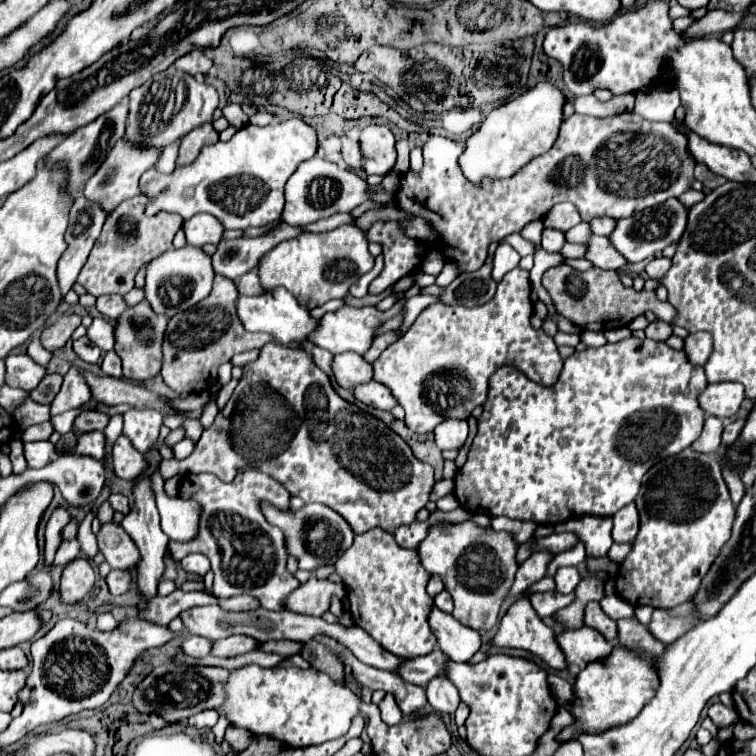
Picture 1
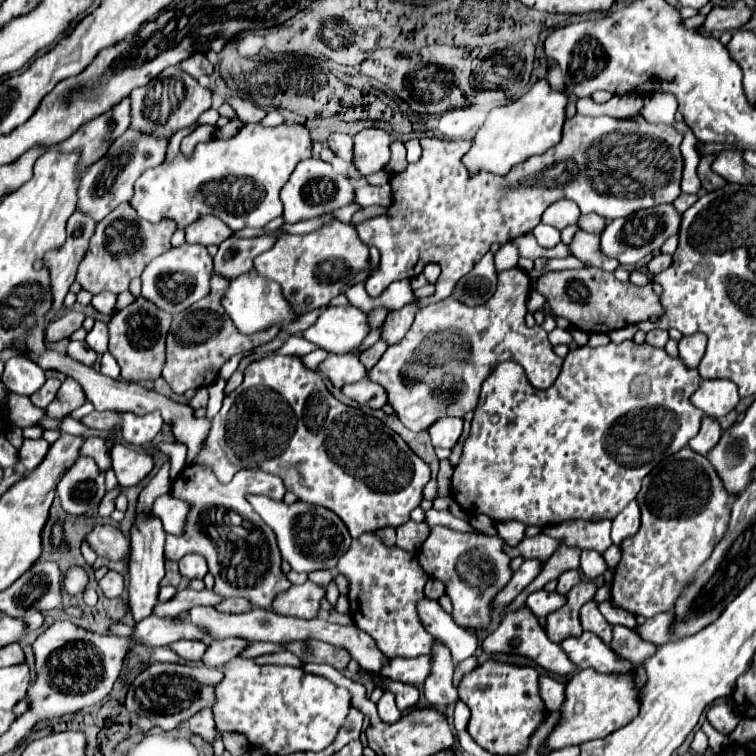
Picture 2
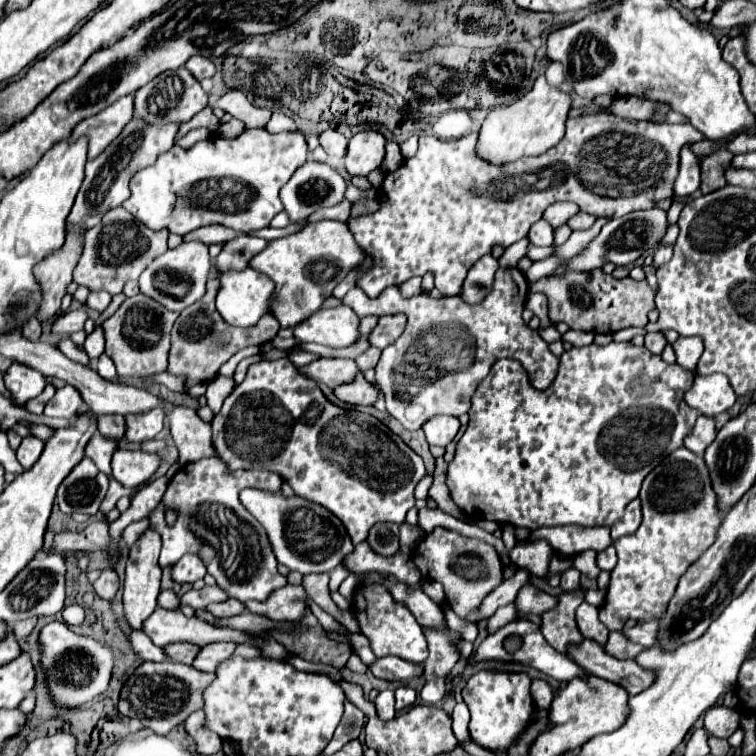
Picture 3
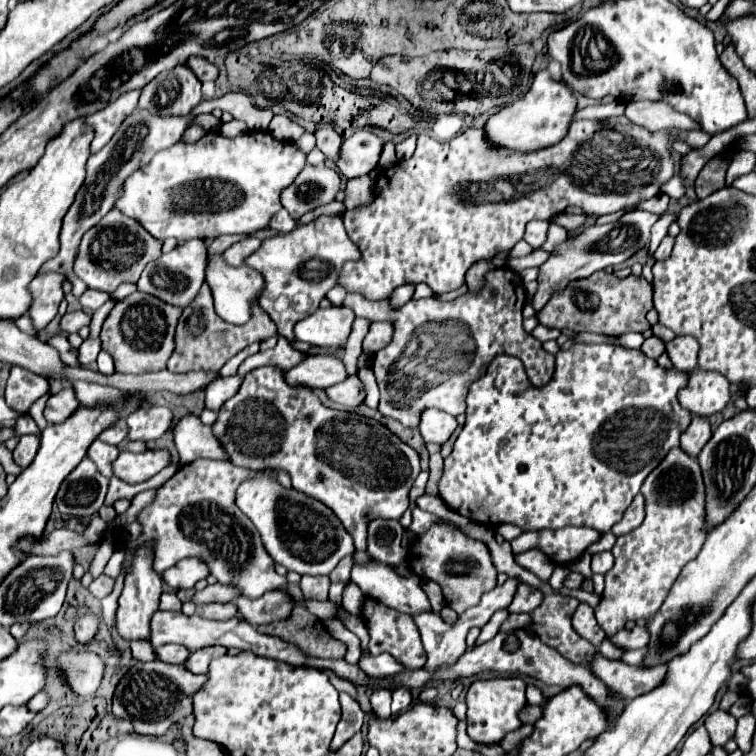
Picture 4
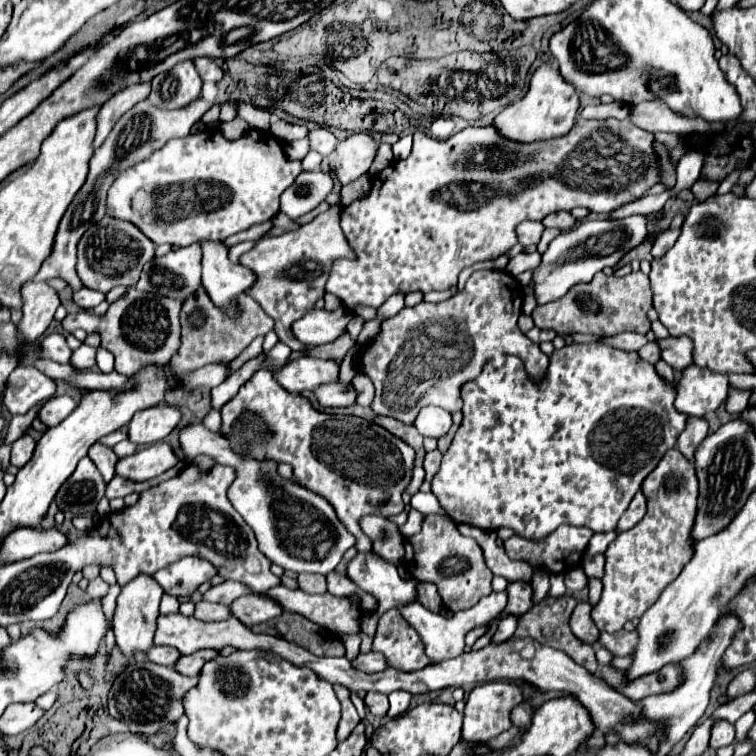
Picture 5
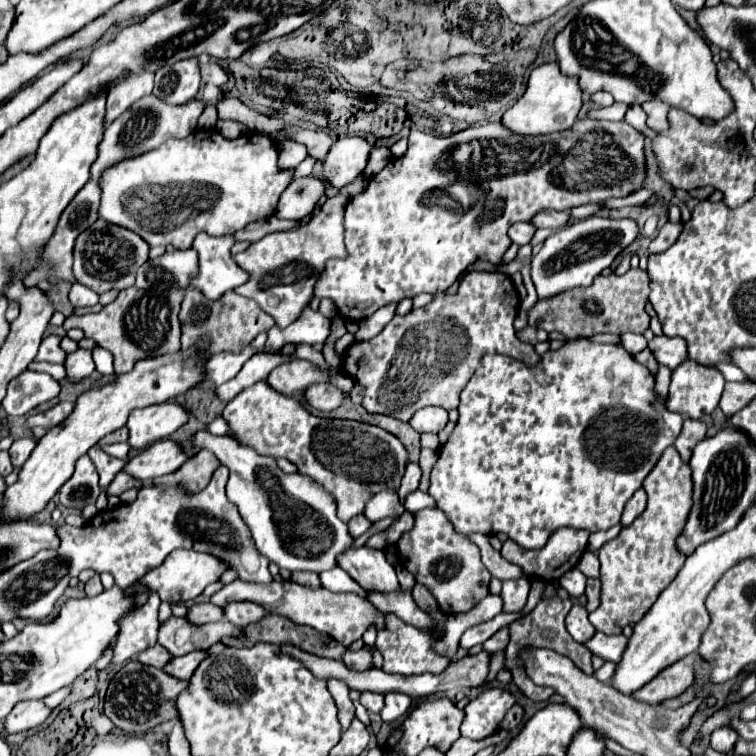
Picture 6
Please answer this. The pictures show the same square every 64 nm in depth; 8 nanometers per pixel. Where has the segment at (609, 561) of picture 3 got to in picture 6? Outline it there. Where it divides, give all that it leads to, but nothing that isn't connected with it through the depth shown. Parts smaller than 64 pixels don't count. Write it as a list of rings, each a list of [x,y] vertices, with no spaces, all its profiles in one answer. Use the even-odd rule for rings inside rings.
[[[586,550],[586,552],[582,554],[582,560],[580,560],[578,568],[580,568],[580,572],[582,572],[584,576],[588,576],[588,578],[600,578],[600,562],[596,560],[596,554],[590,552],[590,550]]]

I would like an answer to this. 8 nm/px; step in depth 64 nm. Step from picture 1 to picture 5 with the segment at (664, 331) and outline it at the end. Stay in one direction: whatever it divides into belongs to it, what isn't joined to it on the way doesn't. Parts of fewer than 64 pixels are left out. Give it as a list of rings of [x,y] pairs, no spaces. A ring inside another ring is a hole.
[[[648,342],[644,348],[638,350],[638,354],[644,362],[650,362],[650,364],[656,364],[660,360],[660,348],[656,348],[656,342]]]

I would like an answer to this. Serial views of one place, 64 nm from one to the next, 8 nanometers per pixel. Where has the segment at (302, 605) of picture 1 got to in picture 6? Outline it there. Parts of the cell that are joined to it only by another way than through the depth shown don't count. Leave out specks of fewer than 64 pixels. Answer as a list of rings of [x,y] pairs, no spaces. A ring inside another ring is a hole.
[[[232,602],[232,604],[226,604],[224,608],[224,616],[236,624],[236,626],[248,626],[256,620],[262,620],[264,618],[264,608],[260,608],[258,604],[252,604],[252,602]]]

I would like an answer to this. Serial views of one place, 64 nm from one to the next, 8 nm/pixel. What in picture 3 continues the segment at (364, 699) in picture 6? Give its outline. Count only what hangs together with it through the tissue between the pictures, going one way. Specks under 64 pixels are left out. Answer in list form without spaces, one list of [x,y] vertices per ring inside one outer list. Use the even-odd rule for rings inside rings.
[[[382,690],[376,700],[374,700],[376,712],[382,720],[392,720],[394,718],[394,692],[392,690]]]

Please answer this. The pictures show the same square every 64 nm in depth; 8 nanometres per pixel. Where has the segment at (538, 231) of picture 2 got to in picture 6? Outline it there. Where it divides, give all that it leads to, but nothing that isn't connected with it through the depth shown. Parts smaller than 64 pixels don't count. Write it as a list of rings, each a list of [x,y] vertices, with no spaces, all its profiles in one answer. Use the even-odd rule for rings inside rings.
[[[516,222],[516,224],[510,226],[508,236],[510,236],[510,240],[514,244],[520,244],[522,246],[522,244],[528,244],[532,240],[534,232],[536,232],[536,228],[532,228],[530,222]]]

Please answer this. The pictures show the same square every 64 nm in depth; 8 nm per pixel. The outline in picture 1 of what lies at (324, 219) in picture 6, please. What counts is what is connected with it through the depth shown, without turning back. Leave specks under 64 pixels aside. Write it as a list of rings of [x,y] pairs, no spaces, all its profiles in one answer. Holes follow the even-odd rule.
[[[342,224],[332,232],[300,234],[284,240],[264,254],[258,262],[258,276],[264,288],[284,286],[306,308],[316,308],[328,300],[342,298],[348,288],[374,266],[374,256],[368,252],[364,232],[354,224]]]

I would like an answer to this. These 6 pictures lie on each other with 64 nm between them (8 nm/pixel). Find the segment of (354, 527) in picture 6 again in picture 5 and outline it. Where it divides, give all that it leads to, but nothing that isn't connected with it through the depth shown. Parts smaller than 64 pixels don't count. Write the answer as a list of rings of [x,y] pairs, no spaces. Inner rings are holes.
[[[364,516],[360,518],[360,530],[374,542],[374,552],[392,564],[400,564],[404,558],[402,536],[398,526],[388,522],[382,516]]]

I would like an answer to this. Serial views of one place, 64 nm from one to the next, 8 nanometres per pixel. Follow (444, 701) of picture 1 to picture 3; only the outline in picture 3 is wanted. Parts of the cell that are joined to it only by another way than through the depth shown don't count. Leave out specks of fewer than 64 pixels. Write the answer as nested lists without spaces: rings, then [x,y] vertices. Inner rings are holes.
[[[422,628],[428,642],[428,660],[424,662],[424,678],[426,684],[420,690],[420,698],[424,704],[442,704],[446,694],[446,676],[460,660],[460,650],[456,644],[462,640],[458,632],[448,628]]]

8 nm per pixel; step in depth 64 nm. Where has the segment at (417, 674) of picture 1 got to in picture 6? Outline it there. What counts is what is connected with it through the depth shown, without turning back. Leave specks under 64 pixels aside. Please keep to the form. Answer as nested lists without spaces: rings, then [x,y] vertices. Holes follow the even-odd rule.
[[[346,650],[340,658],[348,670],[368,670],[372,666],[372,654],[368,650]]]

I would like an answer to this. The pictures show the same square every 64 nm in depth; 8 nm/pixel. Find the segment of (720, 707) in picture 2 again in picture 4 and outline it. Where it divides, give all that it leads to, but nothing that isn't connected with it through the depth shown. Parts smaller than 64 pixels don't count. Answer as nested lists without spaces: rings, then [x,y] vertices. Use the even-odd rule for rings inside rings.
[[[716,710],[714,714],[710,714],[704,724],[708,728],[708,734],[710,734],[710,740],[712,740],[712,748],[724,746],[734,736],[734,730],[736,730],[736,718],[732,718],[724,710]]]

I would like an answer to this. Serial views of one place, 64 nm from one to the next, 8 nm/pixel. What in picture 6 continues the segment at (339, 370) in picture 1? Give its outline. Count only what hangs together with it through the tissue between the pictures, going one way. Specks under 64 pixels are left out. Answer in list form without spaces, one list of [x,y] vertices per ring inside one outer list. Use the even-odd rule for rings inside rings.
[[[288,360],[278,364],[266,378],[268,386],[274,388],[276,392],[282,392],[286,396],[294,396],[304,392],[304,388],[308,388],[314,382],[326,382],[328,376],[322,374],[320,370],[316,370],[310,362],[306,360]]]

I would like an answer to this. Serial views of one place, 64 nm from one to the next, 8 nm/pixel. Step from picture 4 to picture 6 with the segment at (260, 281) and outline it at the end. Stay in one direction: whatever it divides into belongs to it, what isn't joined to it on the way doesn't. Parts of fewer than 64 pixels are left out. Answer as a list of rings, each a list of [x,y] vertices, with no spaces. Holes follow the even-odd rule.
[[[200,232],[190,246],[198,252],[198,274],[190,280],[190,286],[210,300],[216,300],[216,296],[222,296],[248,280],[248,274],[230,256],[232,244],[232,234],[214,238]]]

